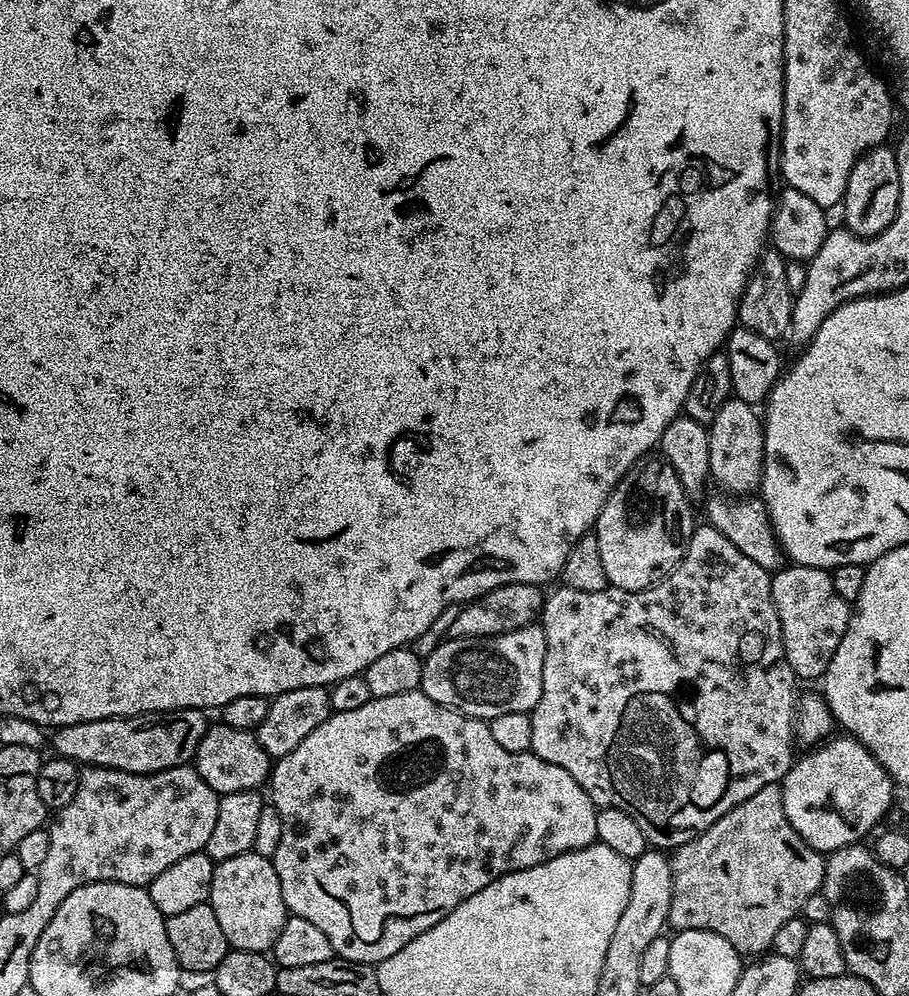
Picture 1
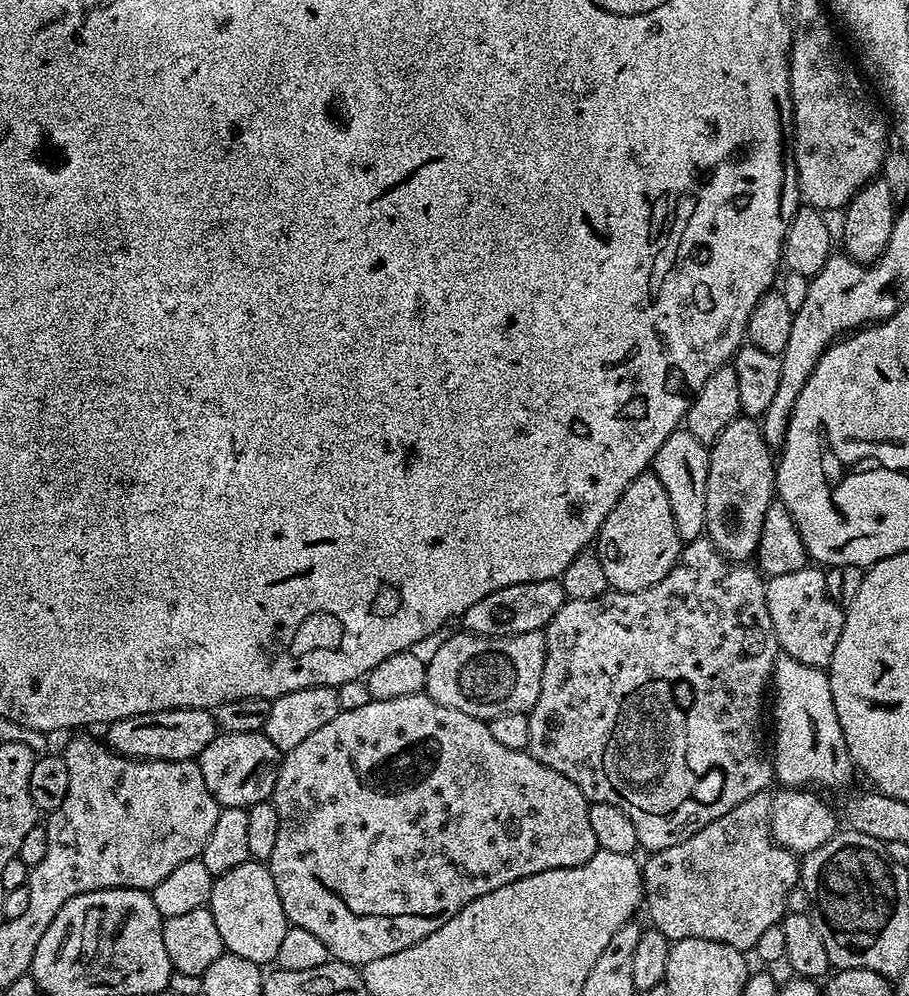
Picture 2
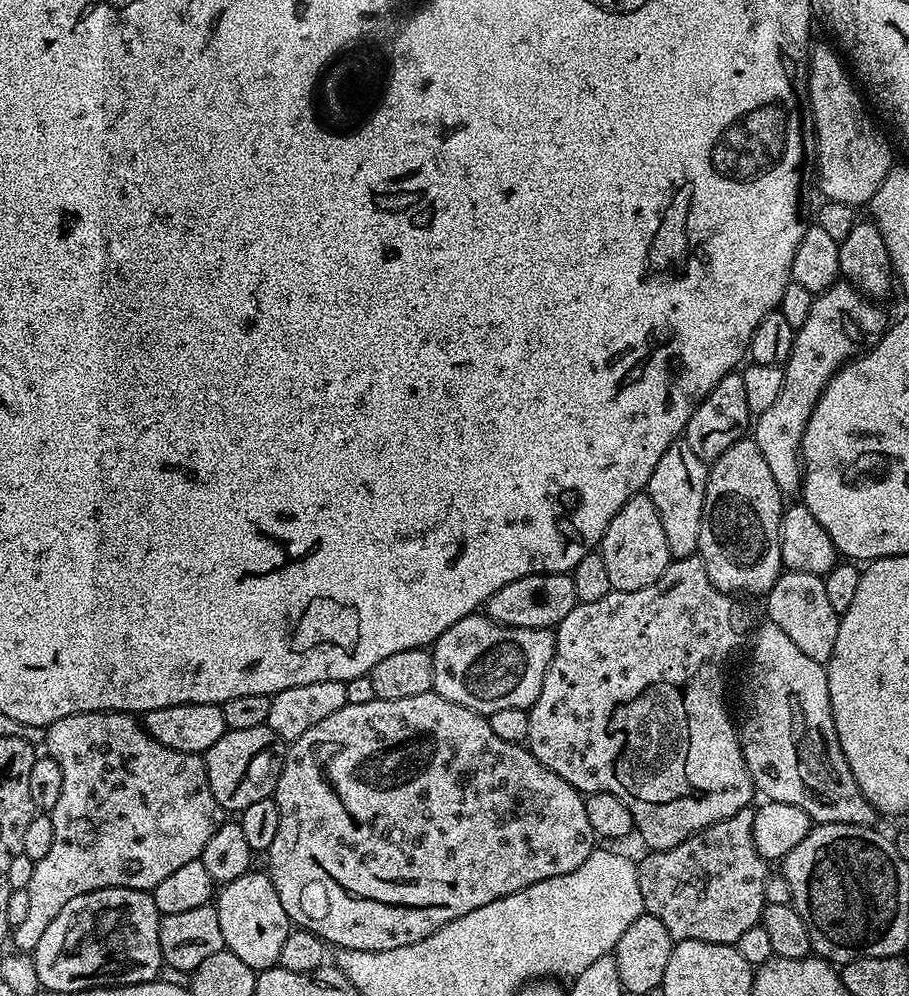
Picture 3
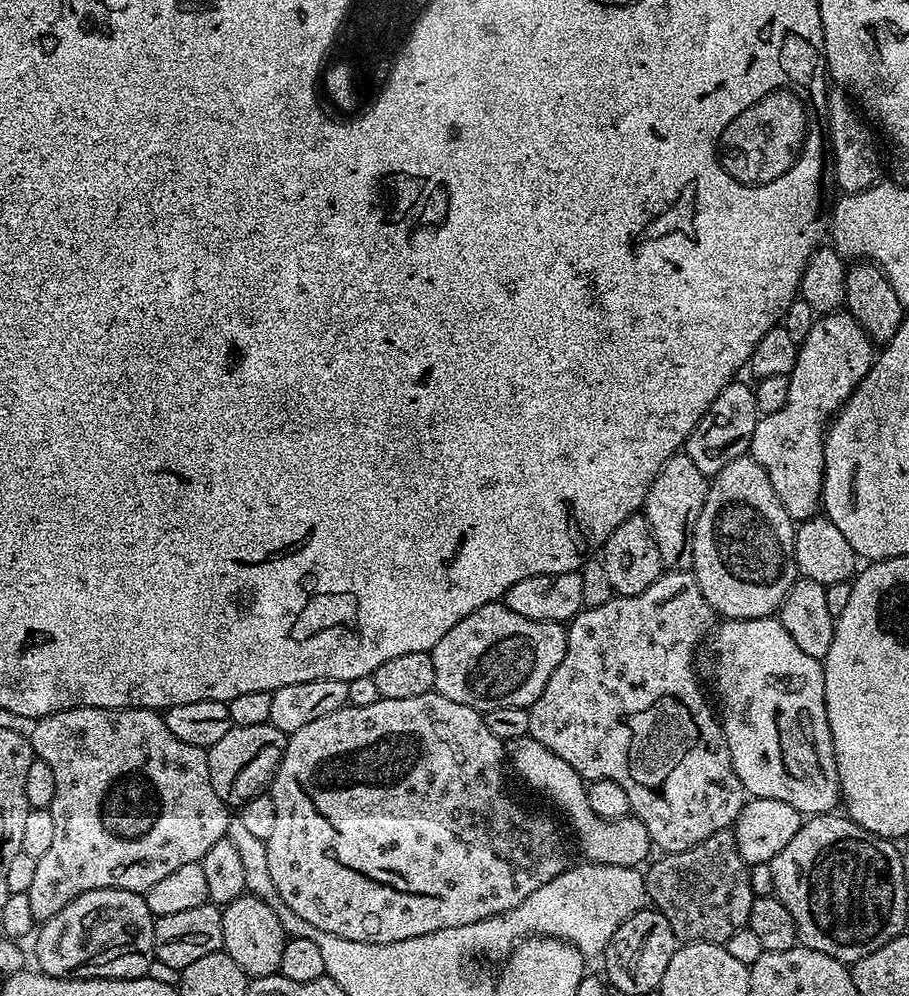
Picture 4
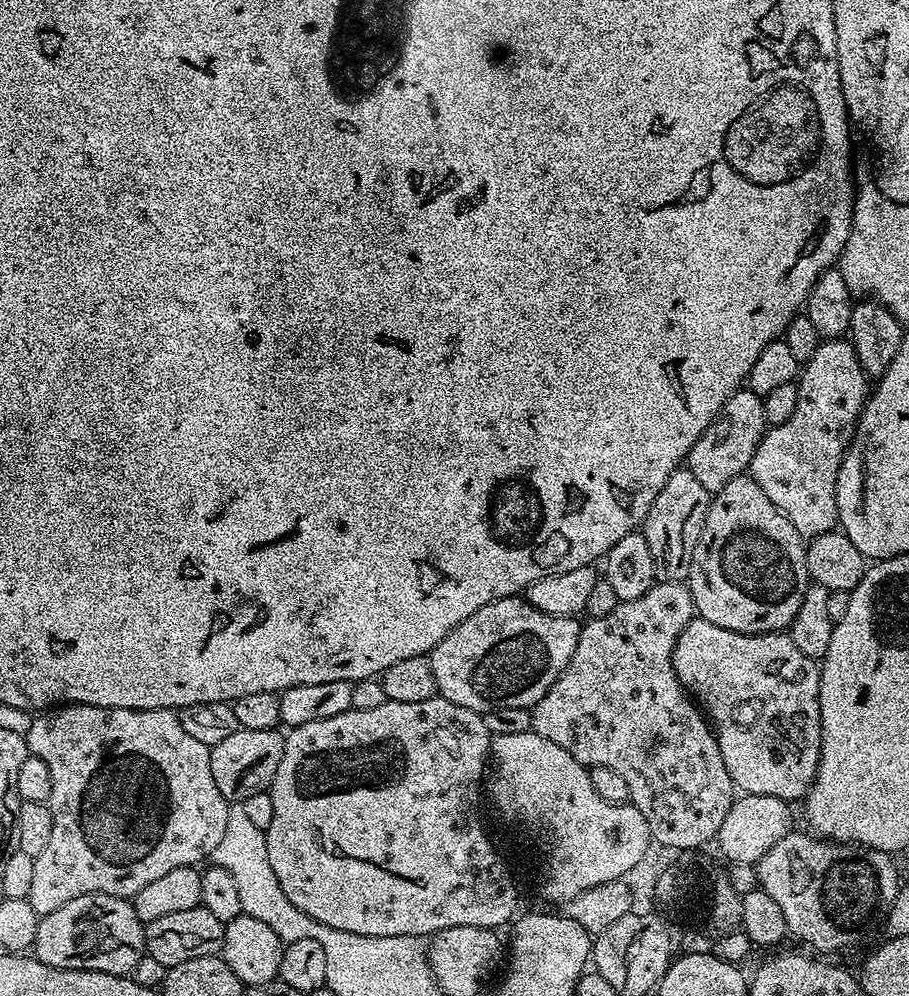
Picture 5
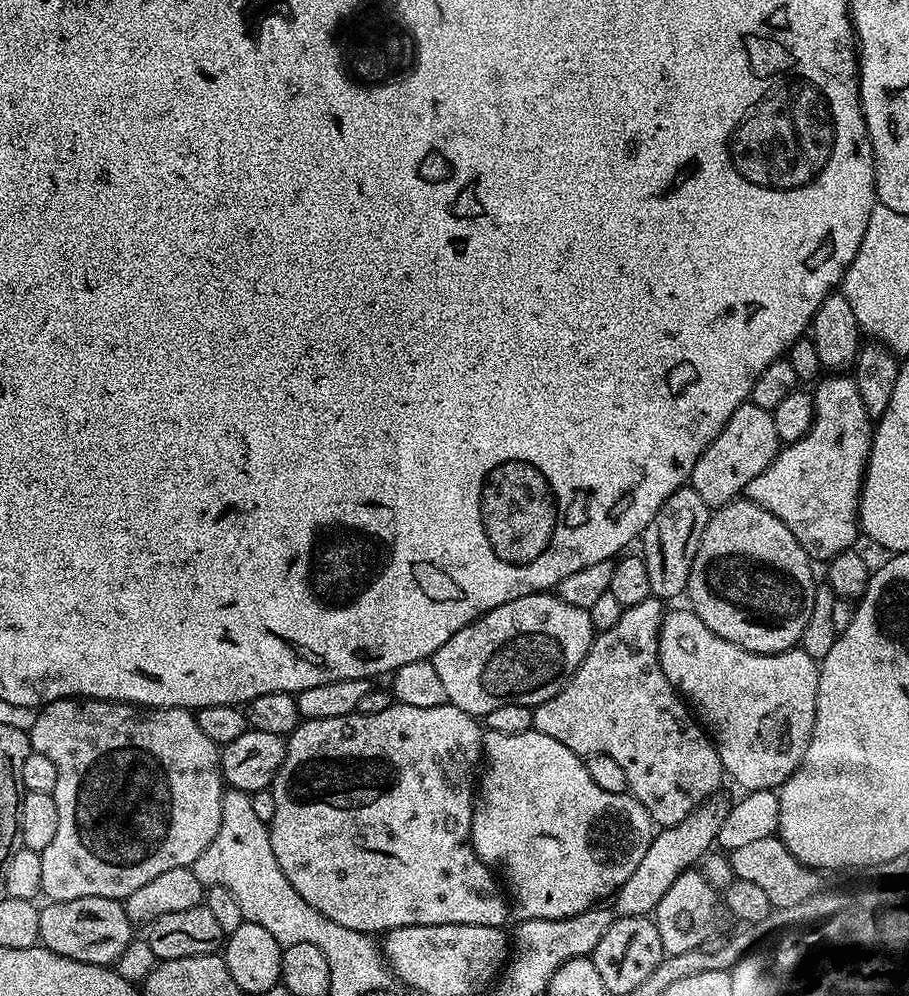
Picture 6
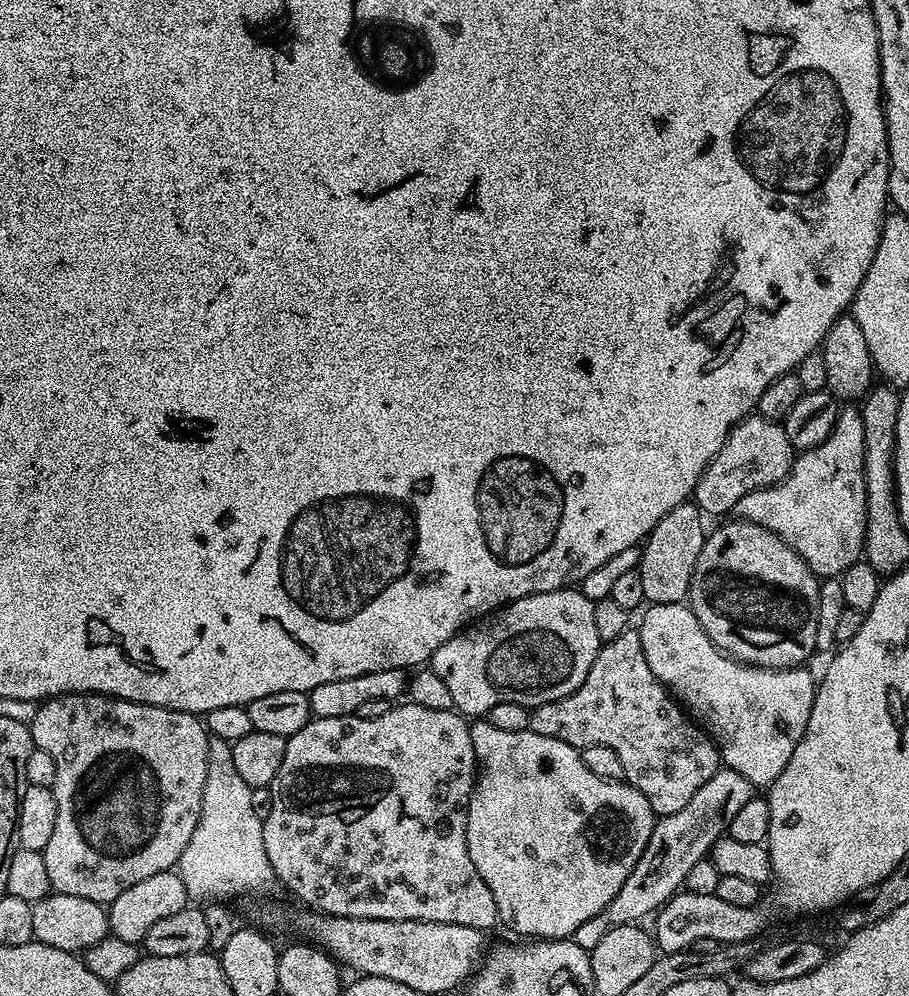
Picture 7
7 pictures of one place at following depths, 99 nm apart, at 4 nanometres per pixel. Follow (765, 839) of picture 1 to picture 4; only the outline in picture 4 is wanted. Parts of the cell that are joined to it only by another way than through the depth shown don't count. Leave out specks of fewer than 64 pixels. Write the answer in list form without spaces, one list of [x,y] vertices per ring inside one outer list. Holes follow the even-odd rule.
[[[735,831],[715,832],[693,848],[661,857],[647,865],[644,885],[651,907],[670,922],[677,941],[724,944],[736,931],[748,927],[754,897],[748,877],[750,868],[738,854]]]

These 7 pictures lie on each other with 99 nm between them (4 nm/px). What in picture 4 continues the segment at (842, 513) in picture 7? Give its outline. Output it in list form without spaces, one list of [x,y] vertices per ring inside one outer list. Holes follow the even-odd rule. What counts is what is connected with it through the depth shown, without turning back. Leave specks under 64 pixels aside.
[[[847,310],[817,315],[814,326],[810,326],[810,334],[806,334],[806,338],[797,347],[794,370],[787,377],[790,391],[786,397],[786,406],[782,406],[782,410],[774,410],[774,414],[760,416],[756,421],[751,458],[758,462],[758,466],[762,466],[766,478],[770,478],[770,486],[774,486],[774,494],[778,494],[786,514],[790,514],[794,522],[809,520],[821,511],[824,495],[824,434],[844,401],[850,398],[852,391],[872,369],[872,348],[874,341]]]

